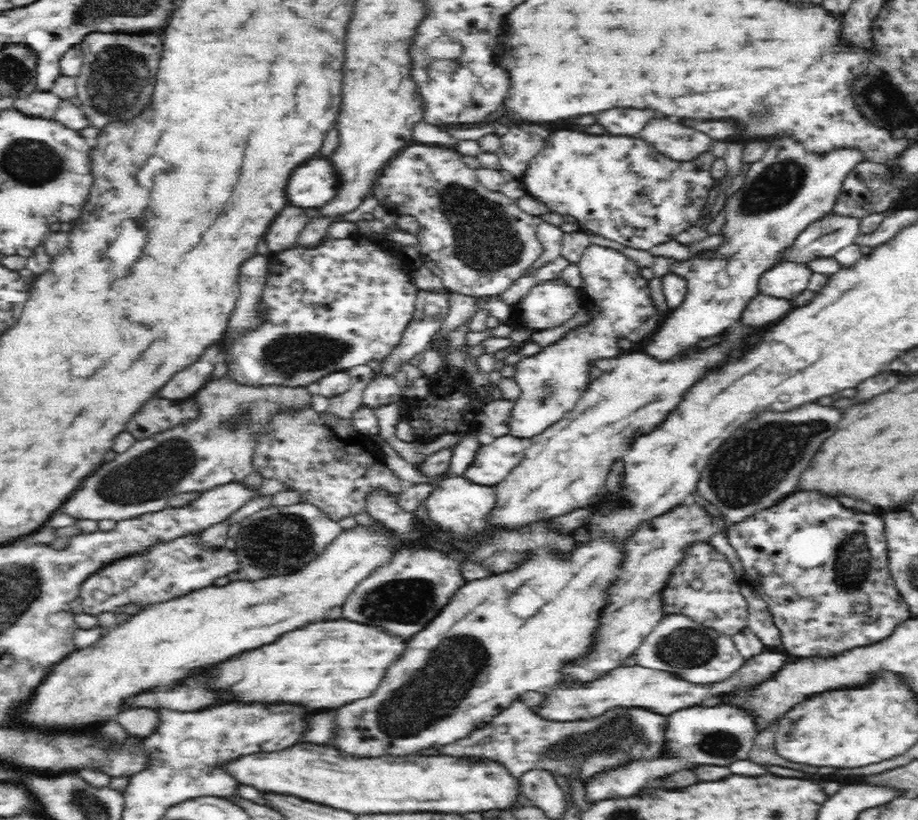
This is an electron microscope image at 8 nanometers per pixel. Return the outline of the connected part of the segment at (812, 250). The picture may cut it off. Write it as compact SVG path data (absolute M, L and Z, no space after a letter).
M830 212L824 218L812 222L810 228L806 227L806 230L794 240L794 244L783 251L784 254L779 260L806 264L814 258L828 258L834 256L840 248L854 244L856 236L858 218L844 218Z

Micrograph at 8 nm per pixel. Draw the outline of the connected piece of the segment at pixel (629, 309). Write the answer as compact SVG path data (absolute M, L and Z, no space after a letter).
M590 246L582 253L578 261L582 277L581 286L578 288L581 294L581 306L585 306L590 314L590 322L583 326L576 326L563 338L549 346L542 347L540 352L527 356L520 362L514 364L513 378L521 388L521 394L513 401L514 406L510 408L510 414L506 418L506 427L510 435L516 438L532 438L540 432L544 432L548 426L558 422L564 414L570 412L578 400L585 394L590 384L590 368L594 368L596 360L608 360L620 356L618 342L624 338L628 342L642 342L646 336L656 332L660 328L660 320L667 312L659 310L650 294L648 280L640 275L640 266L627 258L618 250L604 248L604 246Z

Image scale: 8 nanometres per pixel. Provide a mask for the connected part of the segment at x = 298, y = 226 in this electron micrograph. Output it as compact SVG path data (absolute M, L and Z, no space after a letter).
M294 206L284 208L274 220L274 224L270 226L270 232L266 232L268 248L272 252L290 248L308 222L310 222L310 216L302 208L294 208Z

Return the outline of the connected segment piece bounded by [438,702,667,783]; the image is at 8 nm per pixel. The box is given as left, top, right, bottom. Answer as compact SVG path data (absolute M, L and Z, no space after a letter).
M516 702L510 708L506 708L506 712L502 712L502 716L494 718L486 728L472 732L466 740L460 740L458 744L450 744L446 748L438 748L440 754L448 754L448 756L470 756L470 758L488 758L488 760L496 760L498 764L502 764L510 774L516 779L522 776L524 772L532 768L545 768L554 776L561 775L566 779L574 776L586 782L590 776L606 770L606 768L616 768L618 764L626 764L630 760L638 760L638 758L654 758L658 754L662 754L664 748L664 728L666 728L667 716L648 711L644 708L625 708L618 712L608 711L604 715L598 716L596 720L588 722L566 722L564 724L554 724L554 722L546 722L532 714L528 710L528 706Z

